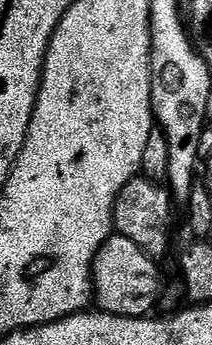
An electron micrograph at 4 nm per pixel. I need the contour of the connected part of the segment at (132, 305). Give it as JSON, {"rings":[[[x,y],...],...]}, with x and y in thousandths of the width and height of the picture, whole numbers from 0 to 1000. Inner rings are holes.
{"rings":[[[561,678],[514,684],[434,762],[443,881],[467,901],[528,916],[679,922],[755,870],[755,788],[741,757],[712,754],[613,690]]]}

